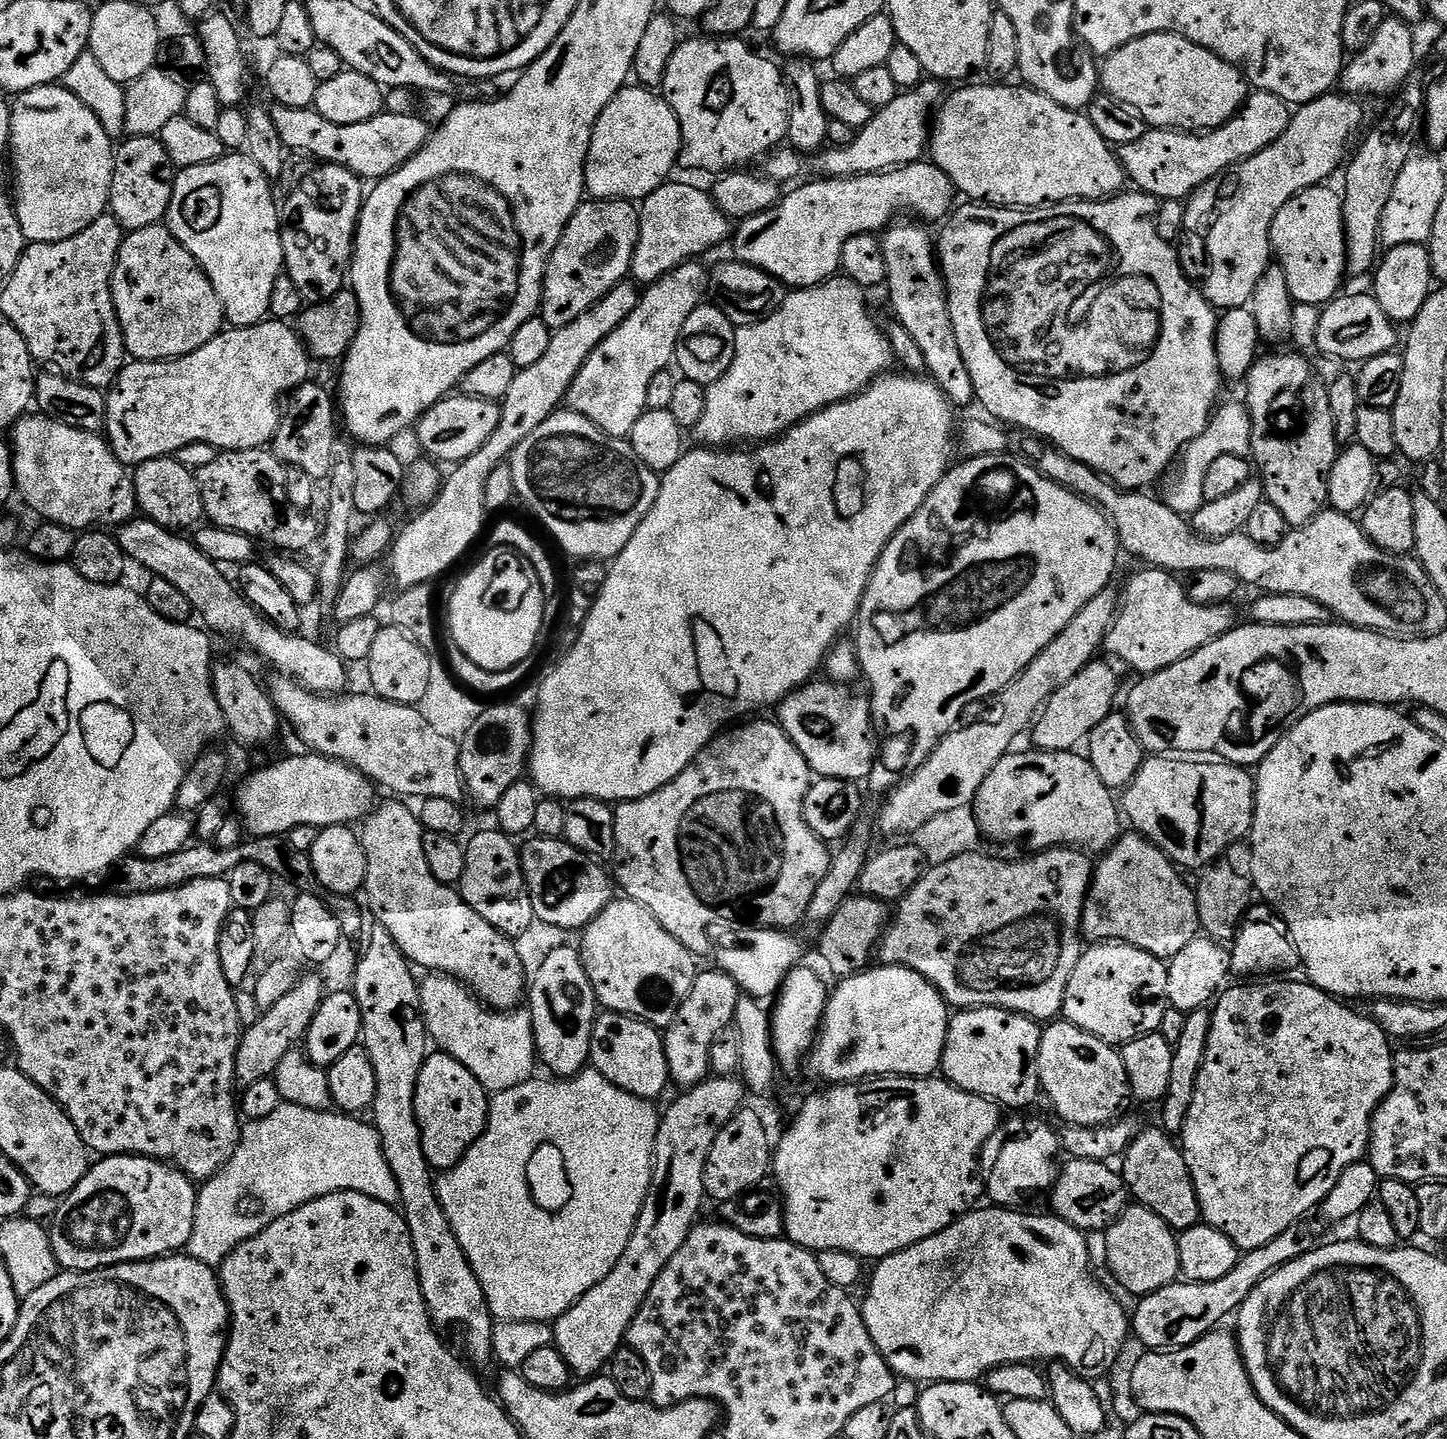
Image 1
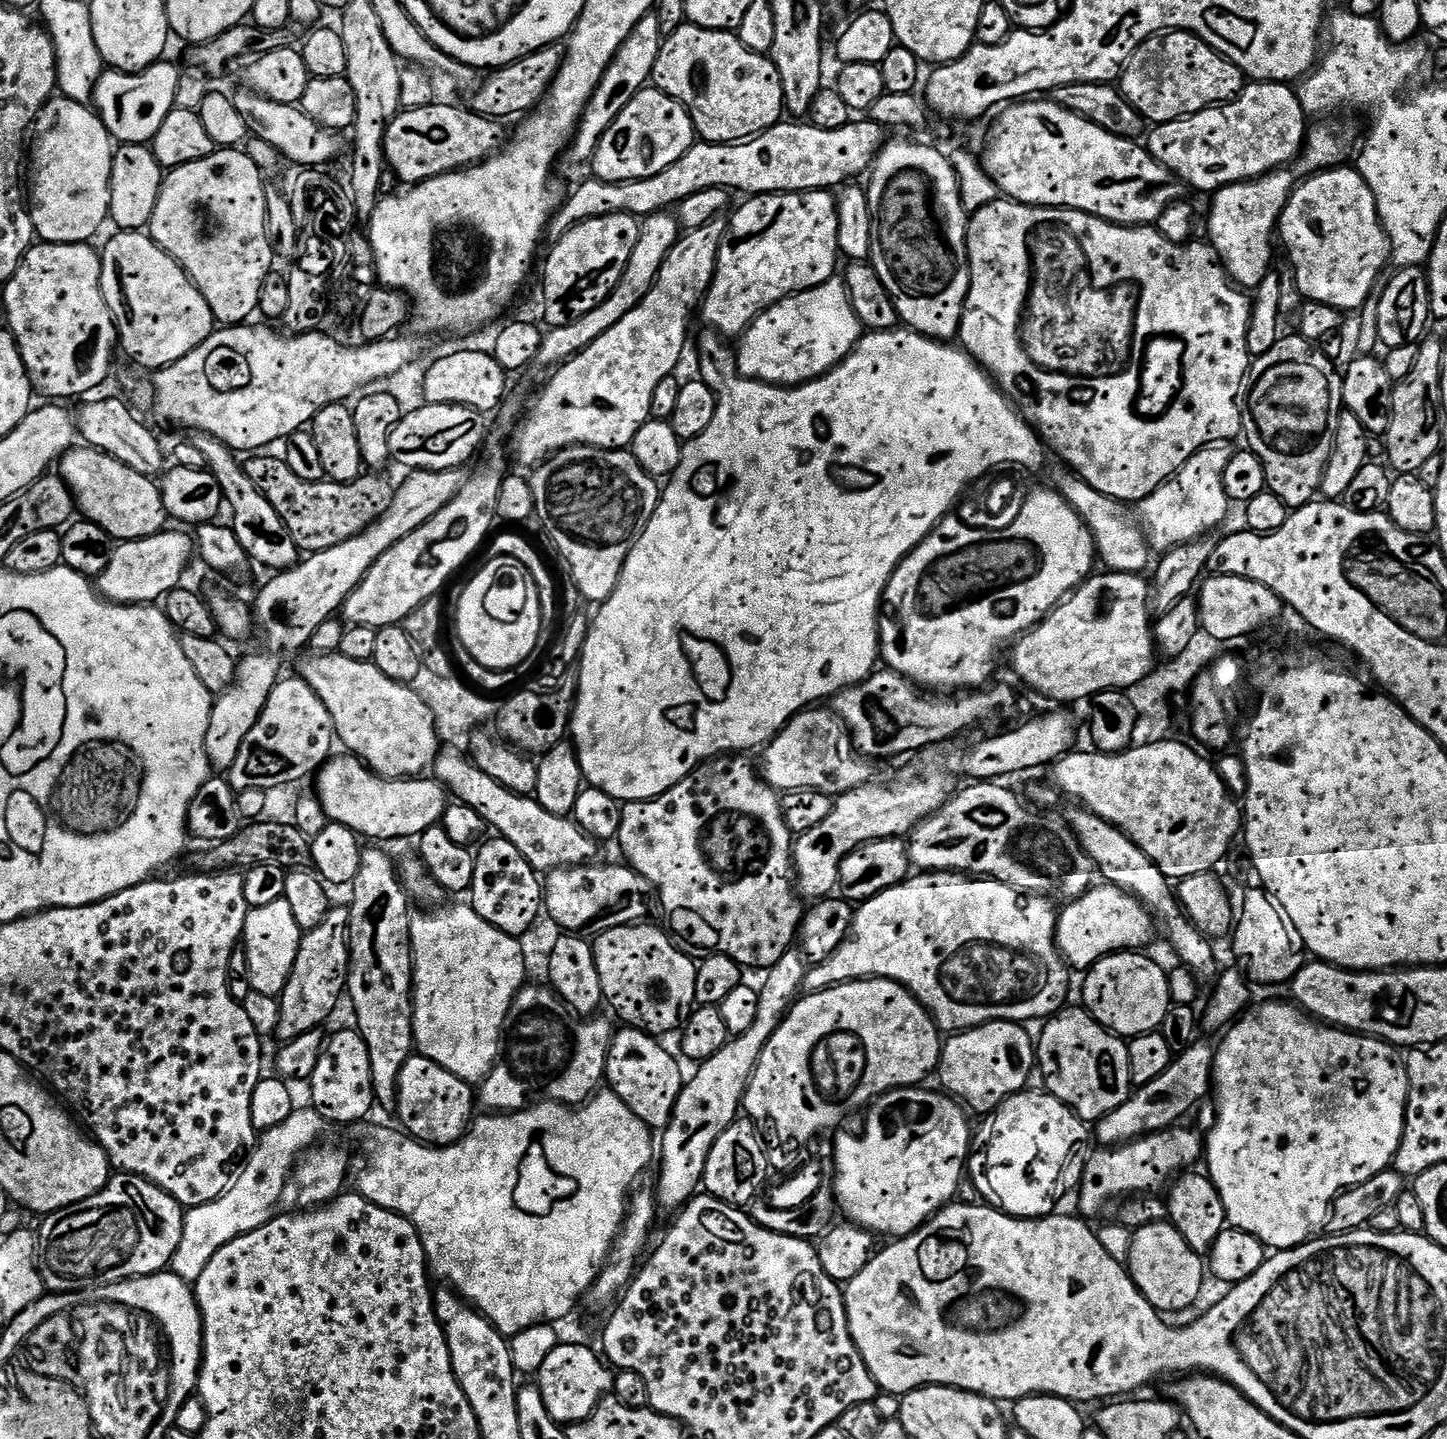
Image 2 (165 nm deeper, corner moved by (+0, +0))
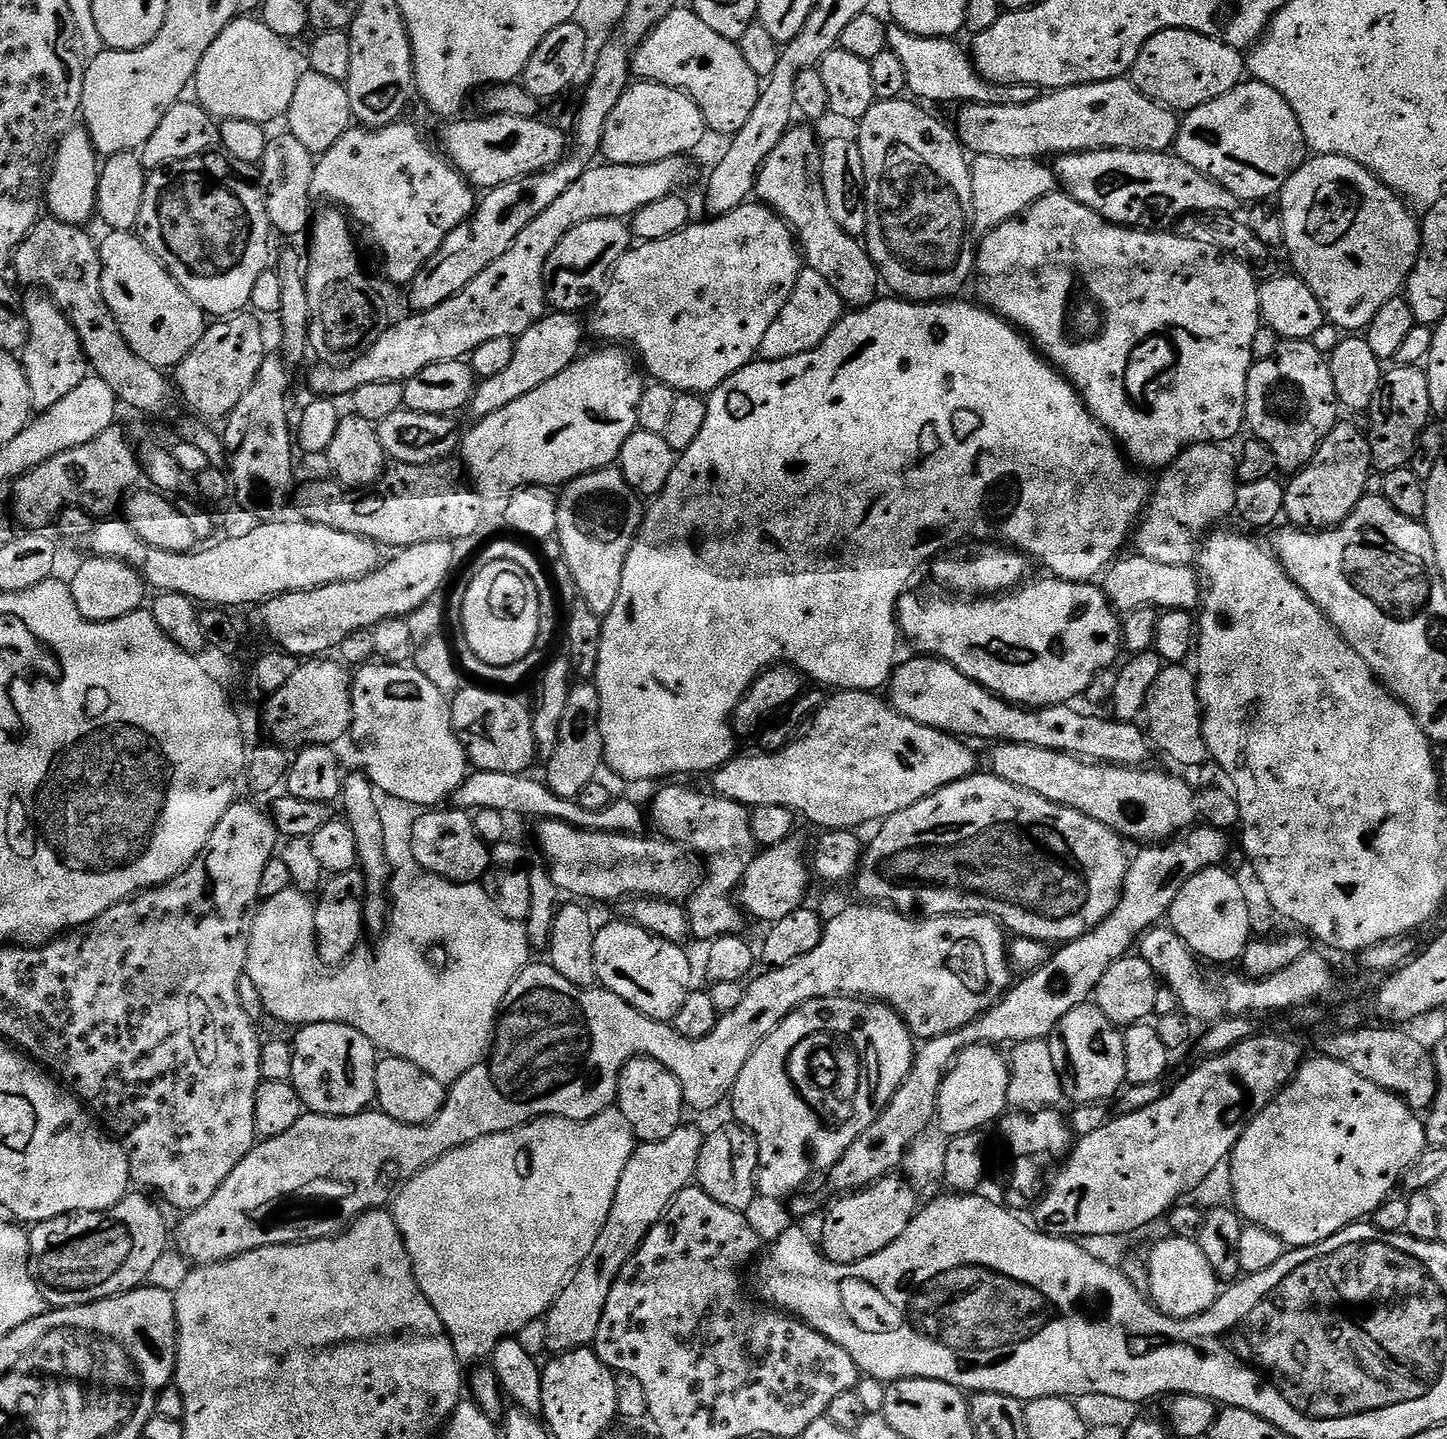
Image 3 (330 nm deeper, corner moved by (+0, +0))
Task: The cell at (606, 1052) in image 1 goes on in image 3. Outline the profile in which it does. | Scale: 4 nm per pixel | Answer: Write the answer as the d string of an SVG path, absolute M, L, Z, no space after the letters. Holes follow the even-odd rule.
M636 1056L624 1063L616 1091L616 1104L626 1122L630 1122L633 1136L645 1144L670 1138L674 1130L681 1128L683 1120L680 1119L684 1112L686 1113L682 1086L678 1078L674 1078L674 1074L670 1074L670 1070L662 1066L662 1062L649 1056Z

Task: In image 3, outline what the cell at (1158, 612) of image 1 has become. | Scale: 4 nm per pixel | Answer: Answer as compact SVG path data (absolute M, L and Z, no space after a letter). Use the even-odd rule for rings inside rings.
M1047 578L1040 580L1037 584L1025 583L1019 590L1013 590L1007 594L996 594L991 598L961 598L956 594L940 594L944 596L912 596L905 594L900 597L898 605L898 628L910 643L916 647L917 653L925 656L934 656L938 660L950 662L966 678L978 682L986 690L990 690L1003 700L1012 704L1027 706L1030 708L1050 708L1053 704L1068 704L1075 696L1083 697L1087 693L1092 678L1102 670L1113 667L1124 648L1124 630L1121 617L1115 608L1112 607L1108 595L1104 593L1103 587L1096 582L1077 582L1075 580L1057 580Z

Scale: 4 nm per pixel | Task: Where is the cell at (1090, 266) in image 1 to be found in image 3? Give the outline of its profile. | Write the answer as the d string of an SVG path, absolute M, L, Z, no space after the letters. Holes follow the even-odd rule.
M1063 190L1051 192L1046 198L1034 202L1034 206L1027 208L1021 216L992 229L983 239L978 244L975 266L975 271L984 275L980 280L981 298L979 297L983 307L991 308L1003 320L1020 329L1036 345L1040 355L1052 367L1063 372L1065 378L1079 392L1086 407L1092 411L1093 418L1106 430L1110 430L1110 434L1116 437L1126 453L1127 459L1137 469L1163 470L1174 463L1191 444L1224 444L1234 439L1240 431L1245 431L1248 415L1246 386L1254 363L1254 334L1258 334L1262 327L1260 284L1247 264L1235 260L1223 248L1207 239L1191 240L1188 236L1175 236L1172 230L1145 230L1111 224Z

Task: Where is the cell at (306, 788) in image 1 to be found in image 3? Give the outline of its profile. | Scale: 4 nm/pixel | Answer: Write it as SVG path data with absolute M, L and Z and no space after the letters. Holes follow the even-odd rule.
M494 770L469 771L467 778L458 786L454 797L455 807L475 814L481 808L496 810L513 816L536 816L540 820L561 820L575 828L585 828L587 832L620 832L624 836L638 836L645 831L646 812L632 800L613 799L602 810L586 810L576 800L558 798L548 789L543 779L531 780L528 774L498 774Z

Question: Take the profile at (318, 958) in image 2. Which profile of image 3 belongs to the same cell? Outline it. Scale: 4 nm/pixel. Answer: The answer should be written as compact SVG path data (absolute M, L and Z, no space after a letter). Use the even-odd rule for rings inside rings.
M359 870L332 876L319 889L320 901L317 899L314 907L316 909L316 955L319 956L321 965L343 966L353 952L361 947L360 935L365 935L366 932L364 898L367 895L368 886L364 873Z

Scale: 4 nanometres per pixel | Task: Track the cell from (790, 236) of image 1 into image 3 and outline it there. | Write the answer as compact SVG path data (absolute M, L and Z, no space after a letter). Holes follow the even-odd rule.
M749 202L730 214L709 219L707 222L709 224L689 223L688 227L678 234L670 234L670 238L649 240L633 247L616 264L616 271L610 277L608 289L596 301L594 311L591 313L593 314L592 328L590 324L591 335L593 332L598 339L604 340L600 342L607 342L612 346L627 346L634 350L643 371L649 377L652 375L651 379L655 383L669 384L680 394L710 394L719 384L726 382L738 370L742 370L747 364L757 359L762 346L762 338L766 338L766 330L770 330L770 326L774 326L774 318L782 314L782 306L788 304L792 289L800 281L802 271L802 252L798 247L797 237L778 215L776 209L759 202Z

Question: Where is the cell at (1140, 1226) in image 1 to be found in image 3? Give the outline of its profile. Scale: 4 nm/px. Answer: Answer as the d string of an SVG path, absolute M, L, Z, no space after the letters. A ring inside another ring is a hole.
M1171 1234L1165 1235L1165 1240L1160 1240L1152 1248L1152 1253L1146 1256L1146 1263L1148 1269L1150 1270L1150 1300L1151 1303L1155 1304L1157 1310L1163 1314L1163 1316L1172 1316L1175 1320L1185 1320L1186 1318L1194 1318L1195 1316L1200 1316L1209 1308L1210 1305L1216 1301L1217 1296L1220 1295L1222 1291L1221 1281L1216 1279L1216 1271L1210 1266L1210 1262L1206 1262L1206 1254L1202 1254L1199 1243L1196 1240L1187 1240L1181 1236L1174 1236Z

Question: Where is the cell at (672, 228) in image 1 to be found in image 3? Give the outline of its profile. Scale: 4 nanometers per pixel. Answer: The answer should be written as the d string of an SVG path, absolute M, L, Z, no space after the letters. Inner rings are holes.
M552 310L538 322L534 322L530 330L523 332L516 340L514 358L510 361L510 366L494 374L494 378L479 381L470 405L473 417L479 418L486 414L494 414L494 410L502 410L502 406L510 406L510 402L518 402L518 398L530 394L530 390L538 390L542 382L550 382L550 378L562 374L566 366L579 360L585 351L584 332L586 336L585 325L584 328L580 325L580 319L579 315L570 312Z

